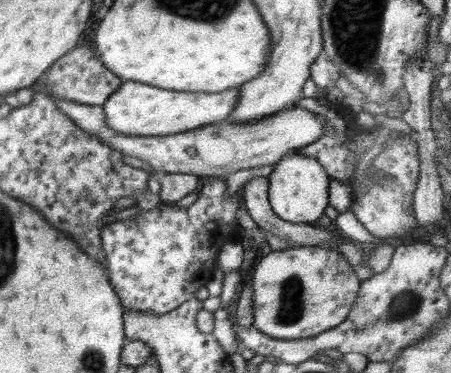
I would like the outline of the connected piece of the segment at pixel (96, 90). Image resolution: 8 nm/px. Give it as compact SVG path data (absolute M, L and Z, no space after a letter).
M75 46L72 50L66 52L55 63L50 65L48 72L36 81L37 86L42 86L50 96L56 98L66 98L72 102L80 102L84 105L102 106L110 93L114 93L122 83L122 78L114 74L110 69L104 66L96 50L88 46Z

